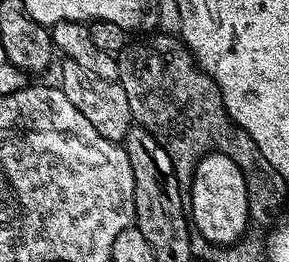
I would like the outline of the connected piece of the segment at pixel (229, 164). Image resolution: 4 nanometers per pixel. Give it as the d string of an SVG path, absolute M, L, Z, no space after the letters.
M209 155L198 163L194 182L194 196L196 195L196 217L194 213L194 229L213 241L214 244L235 245L247 228L248 221L248 192L246 179L232 157Z

